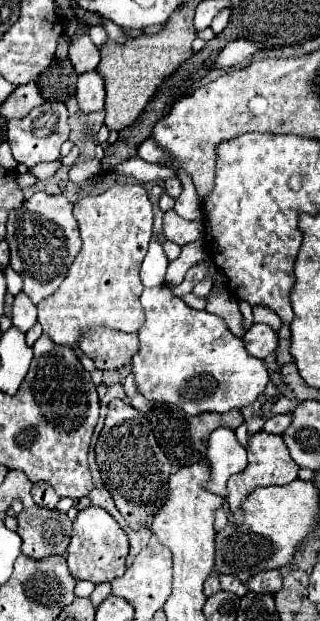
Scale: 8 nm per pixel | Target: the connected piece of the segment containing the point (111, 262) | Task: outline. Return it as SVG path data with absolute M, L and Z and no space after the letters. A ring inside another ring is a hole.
M115 185L109 191L85 197L75 203L75 219L81 229L83 249L71 265L59 289L43 299L39 309L39 323L55 343L77 347L77 337L89 327L109 327L123 333L137 333L145 311L139 303L143 291L139 279L141 259L149 247L153 229L151 201L143 185Z

